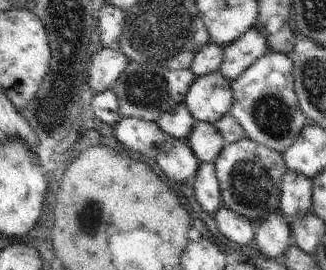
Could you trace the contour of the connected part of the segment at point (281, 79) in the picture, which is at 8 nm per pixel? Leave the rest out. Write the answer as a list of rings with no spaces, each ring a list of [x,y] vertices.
[[[270,50],[267,54],[258,58],[257,62],[249,66],[245,72],[242,72],[241,76],[231,81],[233,100],[230,113],[243,126],[246,137],[259,142],[259,144],[265,144],[271,150],[281,154],[297,140],[297,136],[301,134],[303,126],[309,122],[307,115],[301,110],[297,100],[294,89],[293,67],[293,61],[287,53]]]

